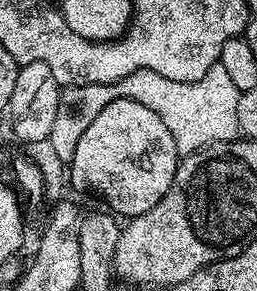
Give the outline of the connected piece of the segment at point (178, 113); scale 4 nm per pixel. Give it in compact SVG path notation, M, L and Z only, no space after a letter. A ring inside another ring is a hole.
M213 64L196 82L172 82L164 78L164 74L156 74L156 70L141 68L128 78L117 84L89 84L75 88L63 87L60 94L60 106L56 106L56 126L52 126L52 134L48 148L54 151L54 156L62 162L69 162L76 154L76 142L80 142L80 134L88 130L88 122L108 106L108 102L119 96L140 102L140 106L148 106L148 110L156 110L168 126L168 131L176 142L179 157L191 156L209 144L219 144L225 140L239 139L236 120L236 102L239 96L232 77L224 71L224 66Z

